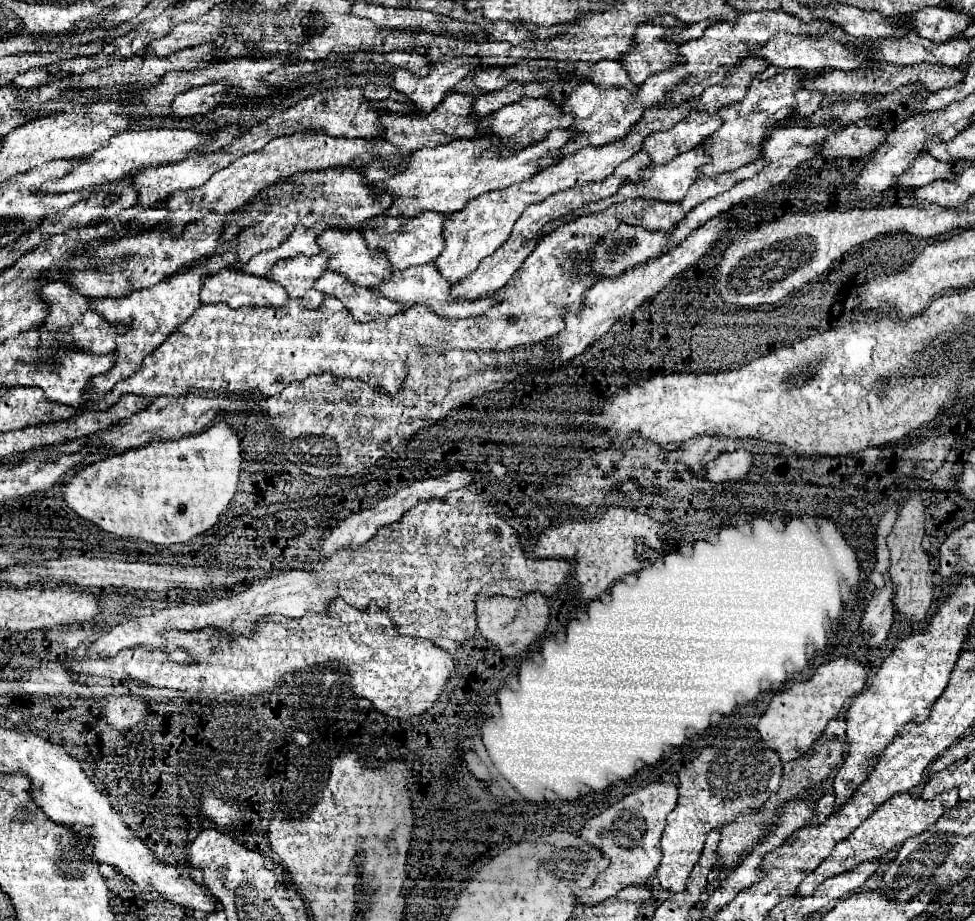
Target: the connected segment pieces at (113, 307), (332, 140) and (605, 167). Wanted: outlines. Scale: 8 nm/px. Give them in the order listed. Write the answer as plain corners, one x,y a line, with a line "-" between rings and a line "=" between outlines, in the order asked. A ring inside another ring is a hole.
212,255
208,259
208,263
204,265
204,271
200,271
200,267
192,267
186,273
176,273
170,275
170,279
164,279
164,283
158,283
156,287
150,289
142,289
142,291
134,291
128,297
122,299
100,299
100,301
92,301
92,309
100,311
108,321
124,321
124,319
132,319
130,329
120,335
118,341
118,363
116,367
112,367
112,371
108,371
106,375
100,375
96,379
92,379
90,387
86,389
88,397
104,397
118,381
130,377
132,373
136,373
142,367
142,361
146,355
150,355
154,349
158,349
166,337
176,331
176,327
180,327
180,323
184,323
188,319
188,315
192,315
196,311
196,307
200,305
200,283
204,283
204,273
208,275
208,271
218,271
220,267
230,267
236,263
236,255
=
296,133
292,137
276,137
262,151
244,155
226,169
216,171
204,183
204,187
198,187
194,191
176,191
176,195
170,195
164,201
164,207
170,209
170,215
164,221
152,223
150,229
156,227
158,231
168,231
172,237
178,237
188,225
202,221
206,213
236,211
268,185
288,179
300,171
324,171
336,165
354,165
368,181
384,181
390,175
398,175
400,171
404,171
404,161
408,161
410,157
412,153
400,153
396,145
382,139
378,141
378,145
368,145
368,139
346,139
326,133
=
666,95
666,105
648,107
644,111
644,115
640,117
640,121
624,137
620,137
612,143
600,145
600,147
584,147
584,149
576,151
574,155
562,159
560,163
544,169
540,175
536,175
536,179
530,179
528,183
518,183
518,185
506,187
502,191
492,191
468,201
468,205
462,211
448,215
446,223
442,227
442,237
444,237
446,245
440,253
440,257
434,261
434,267
442,273
442,277
448,283
456,283
456,281
464,279
466,275
476,271
480,259
484,259
486,255
492,255
496,251
496,247
500,247
508,239
514,224
528,205
540,203
558,191
564,191
564,189
570,189
576,185
584,185
588,181
604,181
608,175
612,175
612,171
622,161
630,159
632,155
636,155
642,149
642,141
648,135
652,135
656,131
672,129
696,107
696,103
698,103
698,97
690,97
688,101
682,101
680,105
676,105
676,103
672,103
672,95

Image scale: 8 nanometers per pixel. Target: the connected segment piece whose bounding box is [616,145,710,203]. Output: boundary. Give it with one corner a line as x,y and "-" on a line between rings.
698,145
686,153
680,153
678,157
674,157
672,161
668,161
666,165
660,165
660,167
654,167
650,171
644,171
644,179
640,183
624,183
624,187
620,187
618,195
616,195
616,201
624,201
624,199
636,199
636,197
642,197
642,199
654,199
654,201
666,201
666,203
678,203
680,199
684,199
688,187
696,181
698,177
698,171
702,165
710,163
710,153

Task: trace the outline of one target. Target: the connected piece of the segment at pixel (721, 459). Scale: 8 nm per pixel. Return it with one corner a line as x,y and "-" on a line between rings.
734,451
734,453
722,453
714,461
706,465
706,479
714,483
734,481
746,475
746,471
752,465
752,455
746,451

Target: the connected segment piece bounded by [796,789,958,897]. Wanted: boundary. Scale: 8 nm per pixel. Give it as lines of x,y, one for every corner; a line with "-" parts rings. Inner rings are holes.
950,789
950,791
944,791
940,795
936,795
932,801
926,801
922,797
912,797
910,793
898,793
898,795
892,795
886,803
882,803
880,807
876,807
876,811
864,821
860,823
860,827
846,839
842,839
832,851
830,855
820,863
820,867
816,871
812,871
804,883
800,883
798,887
798,897
806,897
806,895
812,895
814,889
828,877
832,875
838,875
838,873
844,873
849,871
855,866
858,866
864,861
874,861
874,859
880,859
884,853
890,853
894,847
900,847
906,839
914,837
914,835
920,835
922,831
926,831
928,825
936,823
936,819
946,811
946,809
952,809
954,805
958,803
958,789

